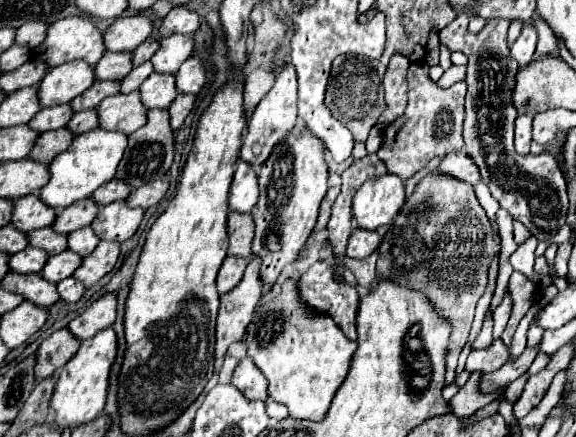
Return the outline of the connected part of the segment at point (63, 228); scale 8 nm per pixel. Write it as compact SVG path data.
M81 200L81 204L73 204L73 208L65 208L65 212L59 212L51 228L59 234L69 234L73 230L89 226L93 222L95 214L97 214L95 202Z

